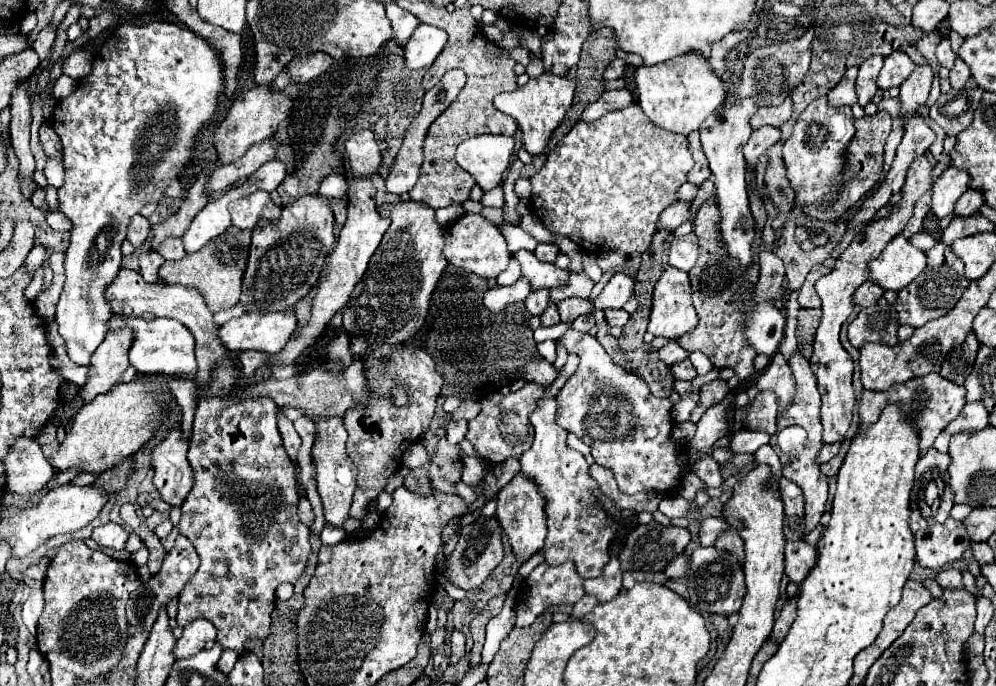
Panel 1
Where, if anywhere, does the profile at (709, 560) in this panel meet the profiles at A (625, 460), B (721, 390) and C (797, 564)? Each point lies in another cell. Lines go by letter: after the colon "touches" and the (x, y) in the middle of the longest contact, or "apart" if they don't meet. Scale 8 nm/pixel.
A: apart
B: apart
C: apart

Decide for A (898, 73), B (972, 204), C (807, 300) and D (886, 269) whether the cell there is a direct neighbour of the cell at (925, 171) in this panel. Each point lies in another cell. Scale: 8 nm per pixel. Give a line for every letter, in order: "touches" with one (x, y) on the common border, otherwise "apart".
A: apart
B: apart
C: touches (817, 292)
D: touches (880, 253)

